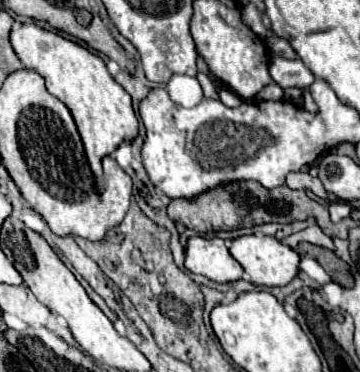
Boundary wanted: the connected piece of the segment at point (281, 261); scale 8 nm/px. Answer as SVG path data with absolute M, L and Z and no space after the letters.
M251 234L251 236L235 238L235 240L231 240L229 252L243 266L243 270L249 274L249 280L255 286L267 286L267 288L285 286L299 272L299 254L293 248L289 248L287 244L283 244L283 242L279 242L279 240L271 238L271 236Z

